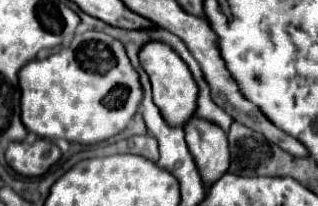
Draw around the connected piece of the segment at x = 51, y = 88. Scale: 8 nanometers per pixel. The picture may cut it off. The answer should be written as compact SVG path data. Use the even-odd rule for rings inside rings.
M96 30L76 34L66 48L48 56L46 60L28 62L18 76L20 76L20 92L22 92L20 96L22 124L26 126L28 132L34 132L36 136L48 140L66 138L68 142L78 142L78 144L104 142L126 128L126 124L136 114L144 94L138 72L132 68L122 42Z

